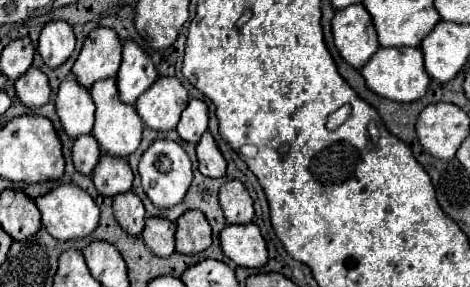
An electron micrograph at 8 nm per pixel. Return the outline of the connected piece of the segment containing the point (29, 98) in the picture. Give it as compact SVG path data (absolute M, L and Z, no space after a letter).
M30 68L22 78L16 80L16 98L26 108L40 108L50 100L50 86L44 72Z

